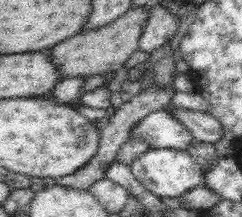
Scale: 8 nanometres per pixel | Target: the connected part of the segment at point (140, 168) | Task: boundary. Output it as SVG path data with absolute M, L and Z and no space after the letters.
M165 147L149 148L143 155L133 160L130 168L132 174L143 184L143 187L159 197L179 197L198 185L204 185L204 173L201 171L201 166L186 150Z

